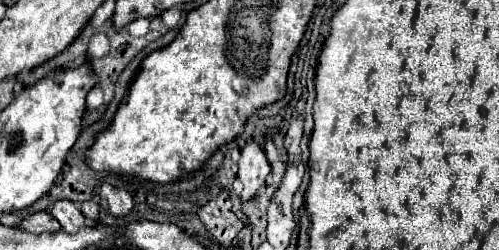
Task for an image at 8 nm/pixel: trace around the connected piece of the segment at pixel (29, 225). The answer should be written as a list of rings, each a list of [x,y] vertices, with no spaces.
[[[36,212],[30,218],[22,220],[18,226],[30,234],[44,234],[44,232],[60,232],[62,230],[58,220],[54,220],[54,216],[50,216],[48,212]]]

